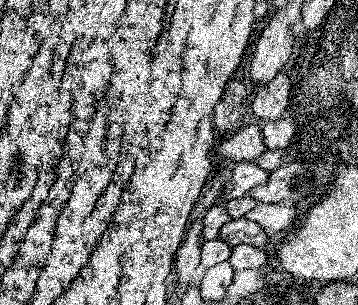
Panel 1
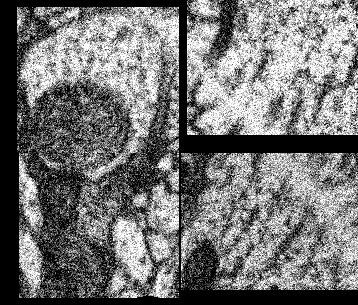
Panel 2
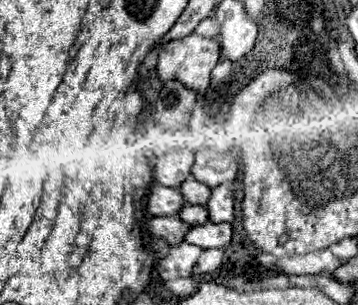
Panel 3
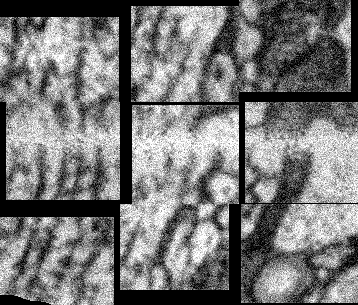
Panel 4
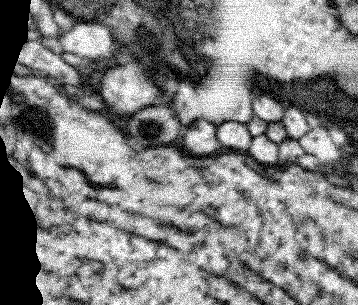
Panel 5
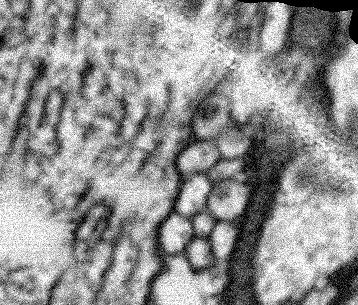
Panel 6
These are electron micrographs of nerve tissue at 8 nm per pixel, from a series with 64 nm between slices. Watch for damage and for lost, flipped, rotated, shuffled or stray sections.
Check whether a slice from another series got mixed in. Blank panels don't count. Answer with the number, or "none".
none

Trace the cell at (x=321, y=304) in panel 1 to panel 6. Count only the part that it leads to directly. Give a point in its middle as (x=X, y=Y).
(x=318, y=303)

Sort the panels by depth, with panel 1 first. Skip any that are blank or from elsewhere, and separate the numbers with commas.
1, 4, 6, 5, 2, 3

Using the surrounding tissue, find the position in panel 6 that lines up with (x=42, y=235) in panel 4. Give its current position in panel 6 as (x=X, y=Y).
(x=22, y=264)

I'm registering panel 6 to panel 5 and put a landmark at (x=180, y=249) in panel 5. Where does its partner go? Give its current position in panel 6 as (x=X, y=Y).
(x=76, y=163)

